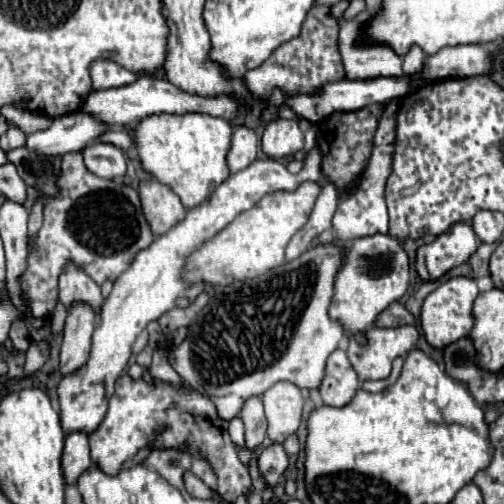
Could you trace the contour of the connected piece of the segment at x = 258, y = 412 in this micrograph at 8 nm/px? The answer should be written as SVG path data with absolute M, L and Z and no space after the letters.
M251 396L247 398L247 402L243 404L239 418L245 424L245 442L249 450L255 450L257 446L261 446L261 442L265 440L265 432L267 432L267 420L263 414L263 400L261 396Z

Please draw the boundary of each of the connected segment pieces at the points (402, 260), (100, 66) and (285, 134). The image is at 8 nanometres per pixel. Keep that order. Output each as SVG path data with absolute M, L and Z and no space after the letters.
M373 234L357 238L343 246L345 262L335 280L335 294L329 308L329 316L339 320L343 328L351 330L355 336L361 336L377 316L391 304L397 302L409 288L409 258L403 246L387 236Z
M99 58L89 66L93 90L107 90L107 88L121 88L125 84L131 84L137 74L123 72L123 66L109 58Z
M277 118L265 126L261 138L261 150L269 158L279 160L285 156L293 156L295 152L303 150L303 146L305 146L305 138L295 120Z

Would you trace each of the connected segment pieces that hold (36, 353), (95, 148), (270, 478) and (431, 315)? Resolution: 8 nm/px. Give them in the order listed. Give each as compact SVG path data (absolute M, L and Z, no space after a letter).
M44 340L39 343L31 343L29 349L26 352L24 376L30 376L31 374L37 372L39 368L45 364L49 357L50 349L50 344Z
M93 142L83 150L83 158L85 158L85 166L95 176L105 178L105 180L123 178L125 172L127 172L125 154L113 144Z
M271 444L271 446L263 448L263 452L259 454L257 466L259 466L267 486L274 488L289 466L289 458L281 444Z
M451 278L445 284L441 284L437 290L433 290L421 308L421 334L425 336L427 344L433 348L445 348L453 342L457 342L459 338L467 336L469 330L473 328L473 314L471 314L471 306L475 302L475 298L479 296L477 284L473 278Z

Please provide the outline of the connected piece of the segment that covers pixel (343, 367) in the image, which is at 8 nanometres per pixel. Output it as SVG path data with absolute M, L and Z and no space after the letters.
M335 350L327 358L325 376L319 384L323 402L327 406L345 406L355 396L357 390L359 390L359 380L347 360L347 354L343 350Z

